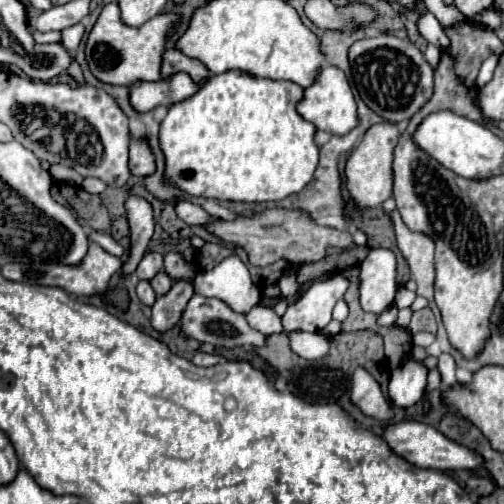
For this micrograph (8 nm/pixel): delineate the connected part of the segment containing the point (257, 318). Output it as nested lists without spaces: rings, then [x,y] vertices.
[[[254,307],[250,313],[248,313],[248,323],[252,329],[264,333],[264,335],[272,335],[272,333],[284,333],[284,327],[278,319],[278,315],[270,309],[270,307]]]

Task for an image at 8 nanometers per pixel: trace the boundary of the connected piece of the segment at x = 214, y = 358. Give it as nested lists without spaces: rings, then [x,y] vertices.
[[[194,353],[192,361],[200,367],[212,367],[212,365],[220,363],[220,357],[218,355],[208,355],[208,353]]]

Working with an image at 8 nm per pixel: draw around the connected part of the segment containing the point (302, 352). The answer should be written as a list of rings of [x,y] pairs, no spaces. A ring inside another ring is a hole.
[[[294,331],[288,333],[290,337],[290,347],[296,355],[316,361],[322,359],[324,355],[328,355],[330,351],[330,341],[326,335],[322,333],[306,333],[306,331]]]

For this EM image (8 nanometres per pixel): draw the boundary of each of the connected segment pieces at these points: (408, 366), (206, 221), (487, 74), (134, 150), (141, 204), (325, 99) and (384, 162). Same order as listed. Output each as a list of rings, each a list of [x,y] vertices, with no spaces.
[[[406,361],[398,369],[392,371],[388,383],[388,397],[396,407],[412,407],[416,405],[426,387],[426,367],[420,361]]]
[[[190,201],[178,203],[176,205],[176,213],[188,225],[210,225],[214,221],[214,217],[206,209],[202,209],[200,205],[194,205]]]
[[[490,57],[490,59],[486,59],[486,61],[482,63],[480,73],[478,73],[478,77],[476,77],[476,85],[478,85],[478,89],[482,89],[482,87],[494,77],[496,63],[498,63],[498,57]]]
[[[132,139],[130,143],[130,169],[132,169],[132,175],[138,175],[138,177],[154,171],[154,157],[144,139],[140,141]]]
[[[128,197],[126,211],[130,225],[130,249],[128,249],[128,259],[122,265],[122,275],[132,275],[154,233],[154,217],[150,203],[142,197]]]
[[[322,65],[314,83],[304,89],[304,97],[298,103],[298,113],[316,125],[316,129],[322,129],[326,133],[336,133],[336,135],[346,135],[352,127],[358,125],[356,117],[356,101],[352,95],[352,89],[346,81],[346,75],[334,67],[334,65]]]
[[[378,123],[366,131],[360,145],[356,145],[354,151],[350,153],[346,167],[344,167],[346,189],[348,189],[348,193],[354,199],[358,209],[380,207],[392,195],[392,171],[390,171],[390,167],[392,167],[392,151],[398,143],[398,137],[400,137],[400,129],[396,123]]]

